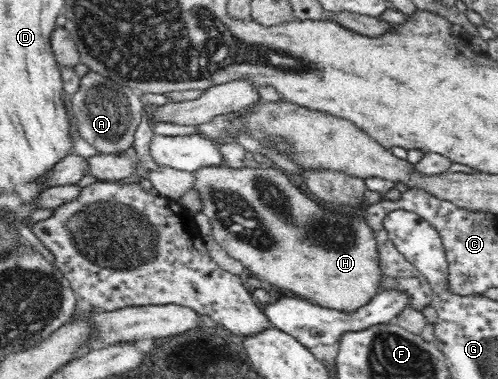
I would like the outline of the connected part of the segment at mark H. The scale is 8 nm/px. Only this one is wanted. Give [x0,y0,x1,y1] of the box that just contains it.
[190,165,380,311]

